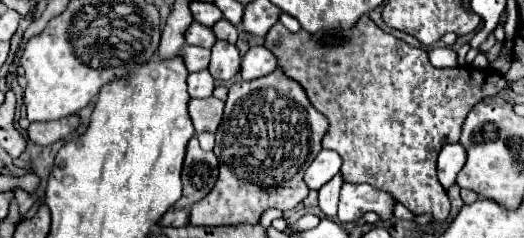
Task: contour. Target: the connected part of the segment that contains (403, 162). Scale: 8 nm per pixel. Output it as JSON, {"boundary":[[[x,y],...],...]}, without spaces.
{"boundary":[[[362,16],[354,28],[350,30],[334,30],[334,32],[318,32],[316,36],[308,34],[306,30],[300,30],[296,34],[288,32],[280,22],[276,22],[270,32],[266,34],[266,42],[264,46],[268,50],[272,50],[278,58],[278,66],[286,72],[286,76],[294,78],[296,82],[302,84],[302,88],[306,90],[312,106],[316,110],[320,110],[328,122],[330,122],[330,128],[322,140],[322,146],[324,148],[330,148],[330,150],[336,150],[340,156],[342,156],[342,176],[344,176],[344,182],[366,182],[378,190],[384,190],[388,194],[392,194],[400,204],[404,204],[410,212],[414,214],[432,214],[432,222],[444,222],[450,214],[451,203],[446,196],[446,190],[442,188],[442,184],[438,182],[436,178],[436,158],[438,158],[438,152],[442,150],[442,146],[446,146],[448,142],[458,142],[460,138],[460,128],[462,128],[462,122],[466,120],[468,112],[474,108],[476,102],[480,102],[486,98],[486,96],[496,96],[500,90],[504,90],[508,86],[508,82],[504,80],[502,74],[496,74],[492,70],[476,70],[474,66],[456,66],[456,68],[444,68],[444,70],[438,70],[430,64],[428,60],[428,52],[424,48],[412,48],[408,46],[404,40],[398,40],[396,36],[392,34],[386,34],[384,30],[380,30],[372,20],[370,16]]]}

